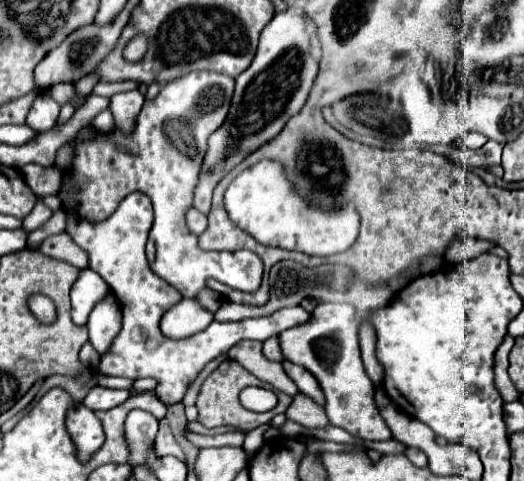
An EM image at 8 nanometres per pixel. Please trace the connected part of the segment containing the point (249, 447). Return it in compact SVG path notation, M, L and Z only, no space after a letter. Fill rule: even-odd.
M264 424L250 432L247 432L244 439L243 449L247 453L254 453L263 445L263 434L271 427L270 424Z

